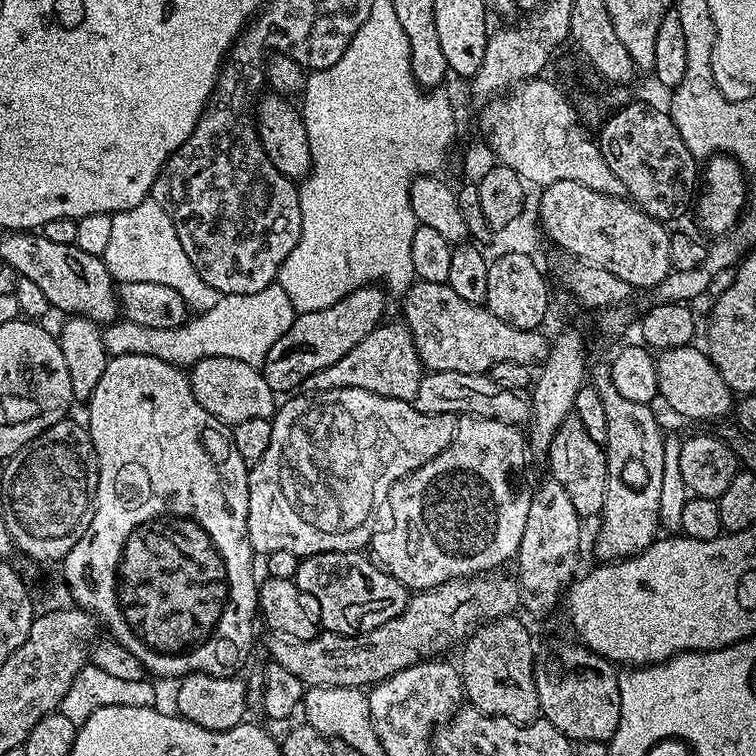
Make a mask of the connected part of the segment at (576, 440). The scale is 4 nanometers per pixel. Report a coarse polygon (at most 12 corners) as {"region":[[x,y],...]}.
{"region":[[574,414],[550,442],[551,479],[599,517],[608,453]]}

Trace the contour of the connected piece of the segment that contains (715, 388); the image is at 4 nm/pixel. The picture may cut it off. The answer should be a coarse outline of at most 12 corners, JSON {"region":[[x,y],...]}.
{"region":[[707,351],[656,356],[659,399],[688,420],[733,411]]}

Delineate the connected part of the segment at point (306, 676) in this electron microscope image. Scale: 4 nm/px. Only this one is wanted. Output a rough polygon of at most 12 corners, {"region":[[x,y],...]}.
{"region":[[477,574],[409,595],[369,632],[272,638],[308,688],[367,689],[517,611]]}

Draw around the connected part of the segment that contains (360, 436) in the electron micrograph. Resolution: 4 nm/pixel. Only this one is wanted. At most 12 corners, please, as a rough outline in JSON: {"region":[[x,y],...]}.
{"region":[[296,394],[248,473],[253,553],[360,552],[453,414]]}

